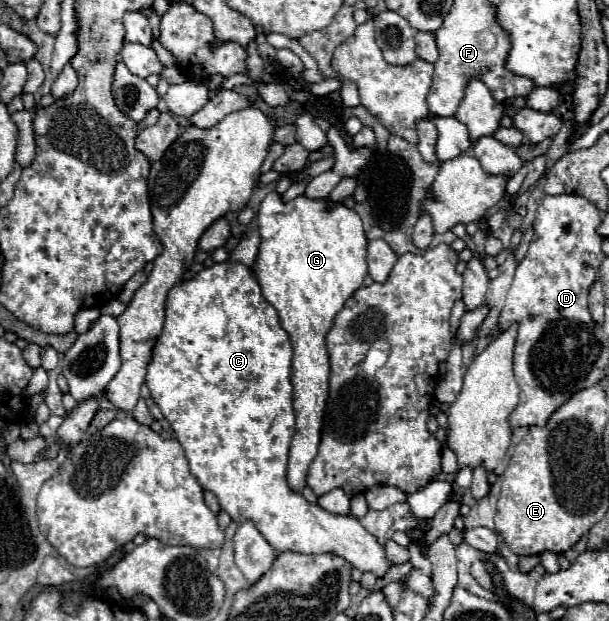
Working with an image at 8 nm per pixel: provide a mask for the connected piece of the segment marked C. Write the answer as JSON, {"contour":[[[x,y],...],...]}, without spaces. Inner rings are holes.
{"contour":[[[225,261],[225,263],[215,263],[213,267],[207,267],[207,269],[199,271],[193,279],[181,281],[181,283],[177,283],[177,287],[173,287],[169,291],[169,299],[165,303],[165,323],[163,323],[163,331],[155,339],[155,347],[153,347],[153,355],[149,359],[145,383],[151,389],[153,401],[157,403],[157,407],[161,409],[161,413],[165,415],[165,419],[169,421],[171,429],[175,431],[177,441],[183,445],[185,457],[189,461],[191,475],[199,481],[199,485],[203,489],[211,491],[219,499],[221,509],[227,511],[235,523],[253,521],[255,527],[263,533],[263,537],[271,543],[271,547],[275,547],[277,551],[335,553],[335,555],[343,557],[345,561],[349,561],[359,571],[373,571],[377,577],[383,577],[387,573],[387,569],[391,567],[391,563],[385,557],[385,547],[363,525],[359,525],[359,521],[355,517],[351,517],[351,515],[347,515],[347,517],[331,515],[323,507],[309,503],[301,493],[293,493],[293,489],[287,485],[287,479],[285,479],[285,475],[287,475],[287,455],[289,455],[291,437],[295,433],[295,415],[293,415],[293,405],[291,405],[291,393],[293,393],[293,387],[291,387],[291,357],[293,357],[293,351],[291,351],[289,335],[281,327],[279,315],[277,315],[275,307],[263,299],[261,287],[259,287],[253,271],[249,267],[245,267],[243,263]]]}

